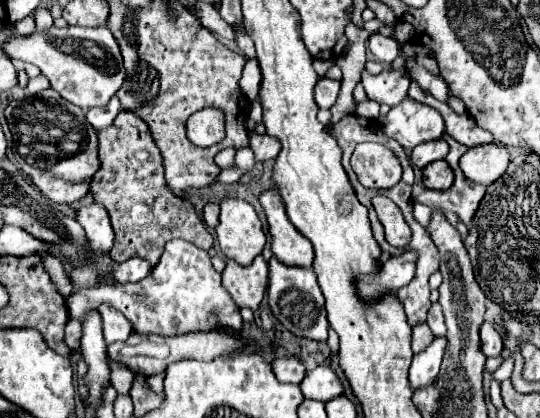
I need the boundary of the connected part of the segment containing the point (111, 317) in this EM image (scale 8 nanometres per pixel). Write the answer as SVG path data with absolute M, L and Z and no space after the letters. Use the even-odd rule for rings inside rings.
M100 304L98 312L102 314L104 320L104 338L108 344L124 342L132 334L132 326L120 310L112 308L110 304Z

